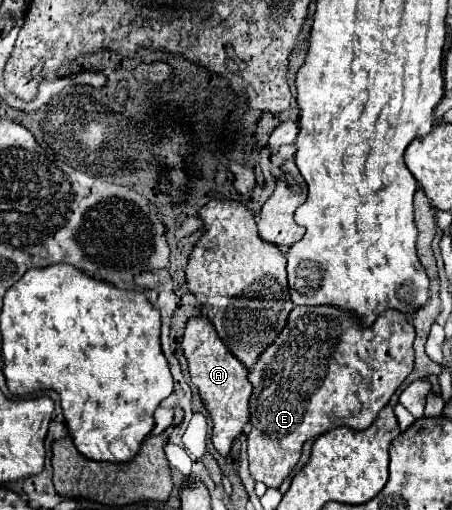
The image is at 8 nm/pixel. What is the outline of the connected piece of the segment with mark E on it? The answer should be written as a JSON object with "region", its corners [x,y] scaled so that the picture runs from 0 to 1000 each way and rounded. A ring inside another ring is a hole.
{"region":[[[737,598],[653,602],[639,614],[626,649],[577,692],[577,700],[551,727],[551,747],[560,755],[551,794],[555,849],[546,857],[555,935],[586,947],[591,955],[617,955],[657,912],[666,896],[666,876],[679,861],[759,833],[781,841],[812,841],[830,825],[834,810],[861,790],[861,778],[909,731],[914,669],[918,641],[878,606],[847,610],[825,637],[808,641],[781,610],[746,606]]]}

